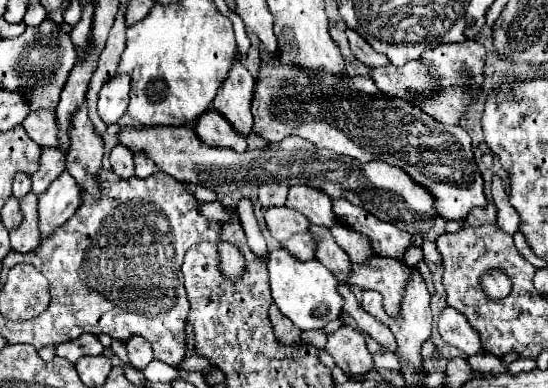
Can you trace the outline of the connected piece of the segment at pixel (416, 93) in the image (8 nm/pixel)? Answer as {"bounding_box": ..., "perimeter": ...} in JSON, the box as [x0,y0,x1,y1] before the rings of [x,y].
{"bounding_box":[371,59,445,105],"perimeter":[[[423,59],[409,61],[403,67],[387,65],[371,71],[375,85],[389,97],[399,97],[411,105],[421,105],[441,93],[445,87],[431,75],[431,65]]]}

